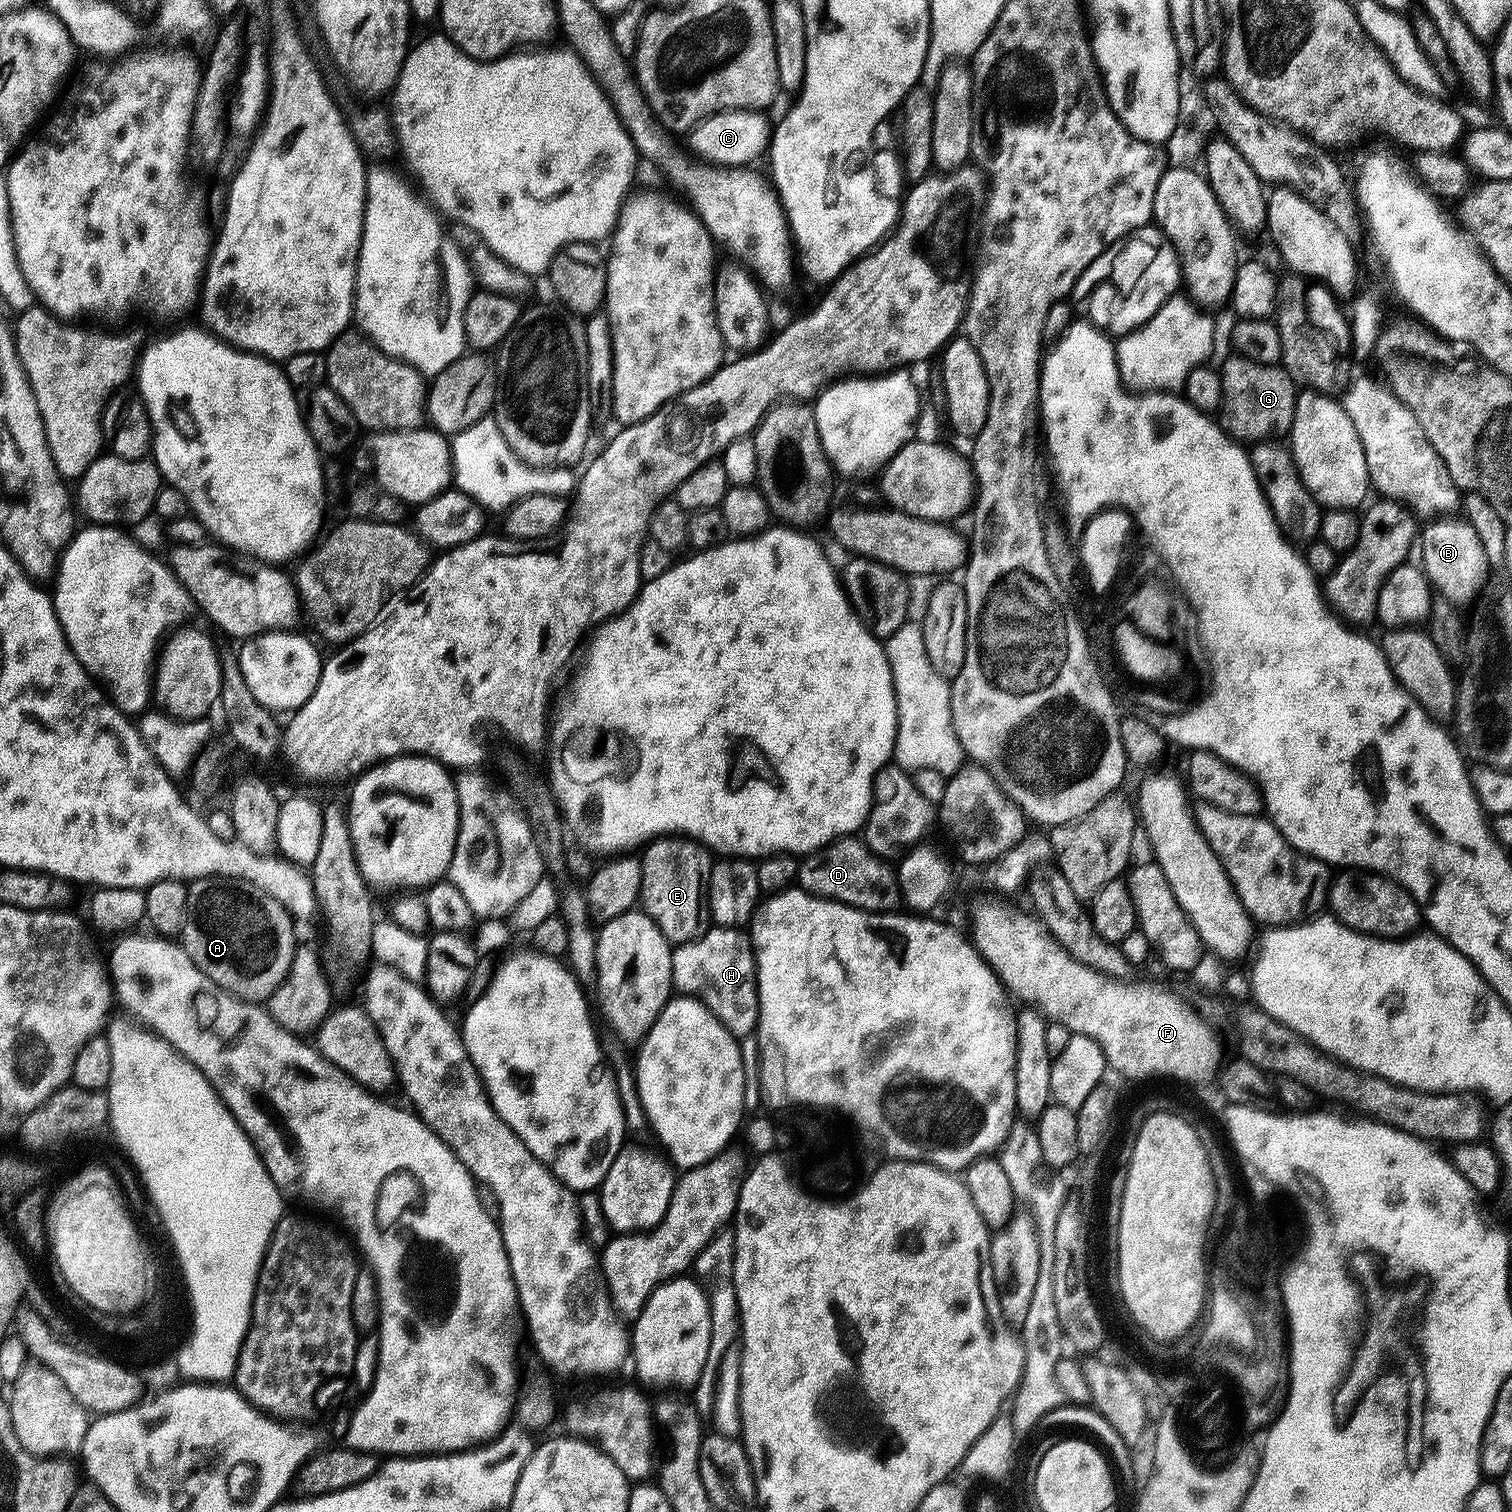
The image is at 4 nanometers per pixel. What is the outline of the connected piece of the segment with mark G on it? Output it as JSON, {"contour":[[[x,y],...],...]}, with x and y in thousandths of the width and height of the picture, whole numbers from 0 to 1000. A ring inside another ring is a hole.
{"contour":[[[815,234],[810,241],[806,241],[806,245],[808,250],[806,280],[815,291],[833,292],[853,288],[856,279],[858,254],[852,249],[849,243]]]}

